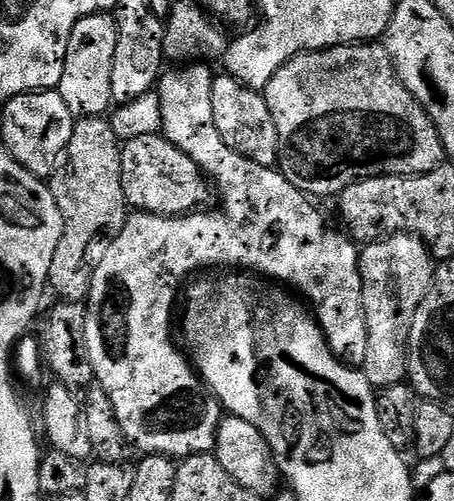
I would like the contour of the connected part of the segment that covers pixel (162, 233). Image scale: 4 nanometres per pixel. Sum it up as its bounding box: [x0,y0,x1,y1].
[86,64,368,460]

